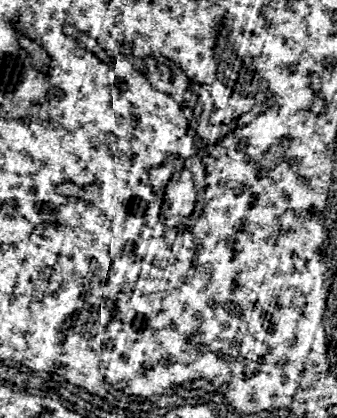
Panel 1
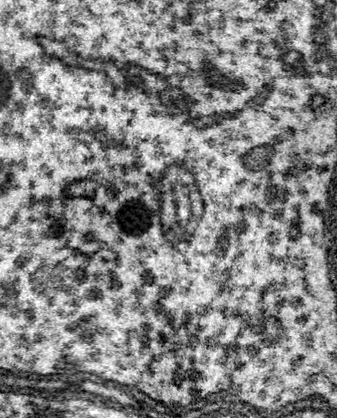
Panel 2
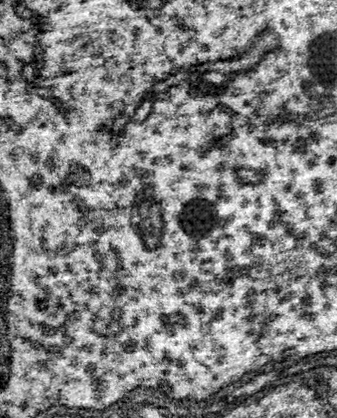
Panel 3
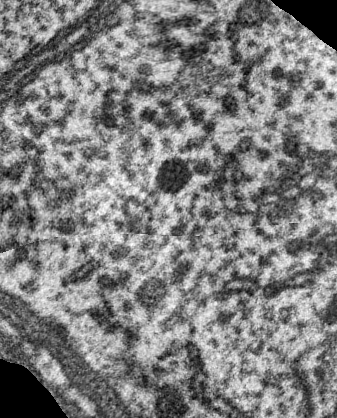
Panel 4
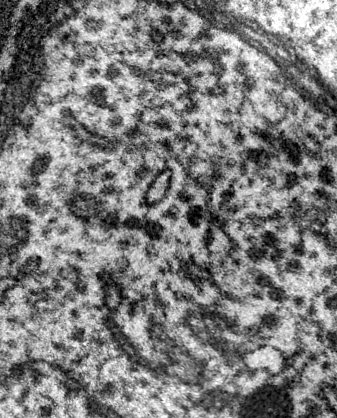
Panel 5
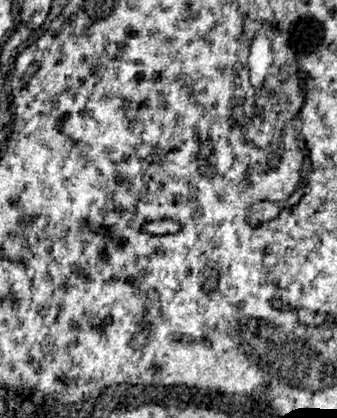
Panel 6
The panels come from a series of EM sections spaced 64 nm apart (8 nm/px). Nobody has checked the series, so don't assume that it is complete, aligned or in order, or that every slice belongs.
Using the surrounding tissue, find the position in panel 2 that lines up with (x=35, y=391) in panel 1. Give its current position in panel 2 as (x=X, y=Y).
(x=49, y=395)

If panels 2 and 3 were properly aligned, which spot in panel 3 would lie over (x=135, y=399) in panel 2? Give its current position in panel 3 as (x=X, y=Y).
(x=232, y=398)

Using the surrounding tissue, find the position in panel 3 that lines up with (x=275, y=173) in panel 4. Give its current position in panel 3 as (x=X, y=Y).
(x=271, y=142)

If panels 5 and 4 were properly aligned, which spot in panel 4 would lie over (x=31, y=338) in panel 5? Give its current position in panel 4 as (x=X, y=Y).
(x=264, y=374)

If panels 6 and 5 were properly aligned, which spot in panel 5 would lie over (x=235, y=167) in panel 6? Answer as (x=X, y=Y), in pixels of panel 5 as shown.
(x=166, y=291)

